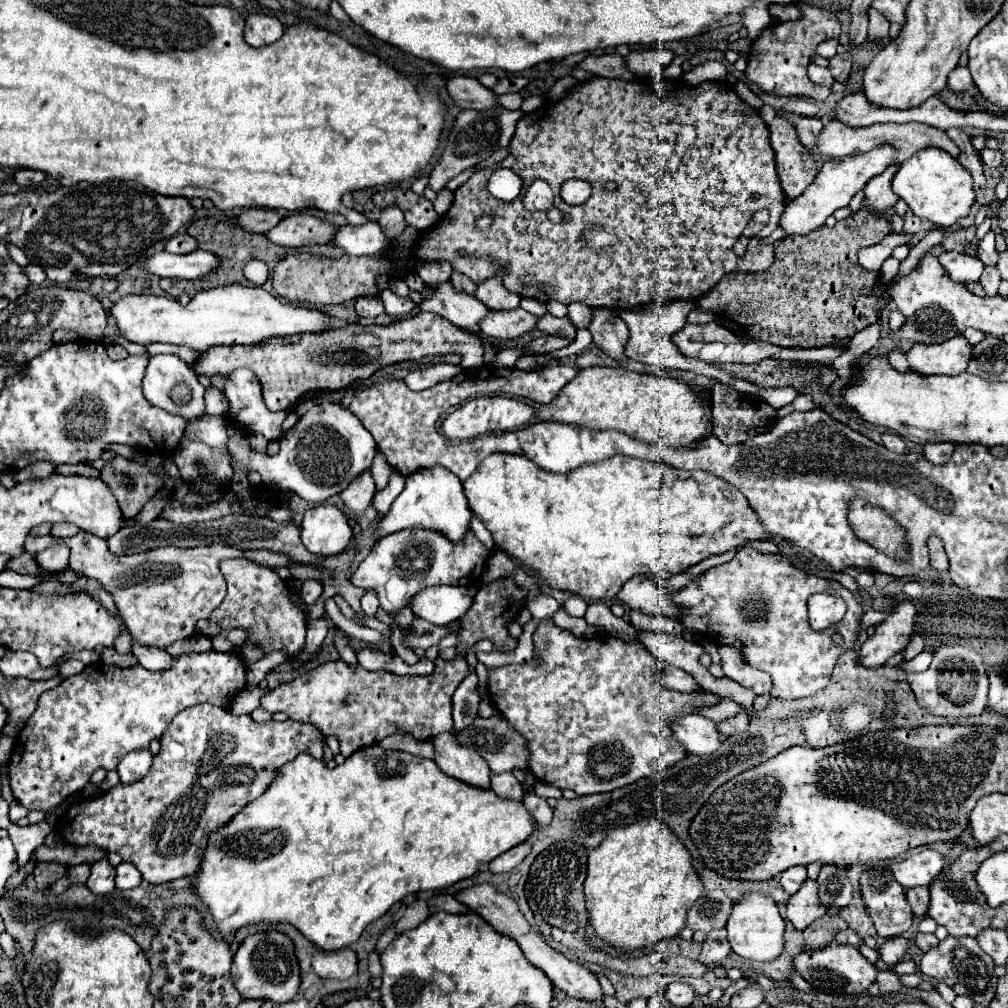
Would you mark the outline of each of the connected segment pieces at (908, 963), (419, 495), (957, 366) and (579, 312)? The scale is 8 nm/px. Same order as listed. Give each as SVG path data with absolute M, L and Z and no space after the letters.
M903 960L892 967L892 971L898 975L910 975L917 971L917 966L912 960Z
M438 465L438 467L426 467L406 477L404 491L394 499L390 511L384 517L380 517L374 537L382 539L400 529L424 527L442 531L452 541L460 541L466 535L468 525L470 525L470 507L462 491L462 483L460 479L456 479L456 475L452 475L452 471L444 471L444 467Z
M956 335L938 345L916 343L908 351L910 367L922 375L958 375L968 367L970 357L972 345L964 335Z
M570 303L568 305L568 319L576 325L576 329L586 329L590 323L592 309L584 303Z

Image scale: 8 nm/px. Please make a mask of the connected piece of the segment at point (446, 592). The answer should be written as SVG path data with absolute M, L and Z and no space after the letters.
M424 587L410 599L414 617L434 625L448 625L460 619L474 597L474 587Z

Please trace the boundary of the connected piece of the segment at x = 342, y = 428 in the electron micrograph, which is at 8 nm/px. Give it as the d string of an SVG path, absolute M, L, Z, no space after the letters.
M324 401L306 411L298 423L282 435L278 455L270 457L254 451L248 439L242 435L228 437L228 453L234 473L258 471L262 475L262 483L268 483L270 487L292 491L314 503L324 503L328 497L342 493L346 485L364 469L370 469L376 455L376 443L370 431L364 429L350 409L342 407L340 403Z

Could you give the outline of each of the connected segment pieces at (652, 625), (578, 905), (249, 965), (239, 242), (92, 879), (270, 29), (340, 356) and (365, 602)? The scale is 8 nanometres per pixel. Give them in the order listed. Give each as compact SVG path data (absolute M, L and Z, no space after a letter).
M630 611L630 623L636 629L644 629L644 631L664 631L664 633L672 633L672 635L682 635L684 627L680 625L680 621L668 619L664 615L646 615L642 611Z
M554 843L544 849L532 863L524 893L530 909L554 927L564 931L578 931L588 923L588 909L584 905L584 879L586 879L586 849L566 843Z
M274 929L246 937L234 955L232 977L244 999L270 999L274 1003L292 1001L300 987L300 967L292 939Z
M214 215L214 217L202 217L202 219L196 219L188 225L188 235L192 235L196 241L198 241L198 249L204 249L204 251L210 251L214 253L218 259L220 259L220 265L218 269L210 271L208 275L200 277L200 279L194 279L194 281L174 281L170 283L170 279L162 279L160 281L160 287L172 295L172 297L180 297L182 293L188 293L190 297L194 297L198 291L204 291L204 289L212 289L212 287L220 287L220 285L232 285L232 283L238 283L238 285L250 285L244 275L242 275L242 267L250 261L250 259L262 259L270 271L276 267L276 263L282 259L284 253L288 253L286 247L280 247L280 245L274 245L272 241L266 239L266 235L260 235L260 233L250 233L246 229L242 229L236 221L236 215Z
M104 857L102 861L98 861L98 863L92 865L92 873L90 873L86 885L90 887L92 893L106 895L106 893L114 891L114 877L116 877L116 869Z
M248 15L244 27L244 41L250 47L264 47L282 37L282 23L268 15Z
M418 313L416 317L396 321L388 327L380 325L364 327L352 323L346 329L330 329L324 333L270 337L256 345L212 347L210 355L204 353L200 363L194 365L194 371L212 377L216 373L230 375L236 367L248 367L260 379L266 407L270 411L280 411L290 409L302 395L310 391L324 391L324 389L338 391L348 387L352 381L368 379L372 373L376 373L386 365L446 353L460 355L464 369L484 365L482 361L484 347L478 335L454 327L436 313Z
M366 591L366 595L362 597L362 611L364 611L364 615L368 615L368 617L374 617L374 615L376 615L378 603L376 603L376 597L372 595L372 591Z

